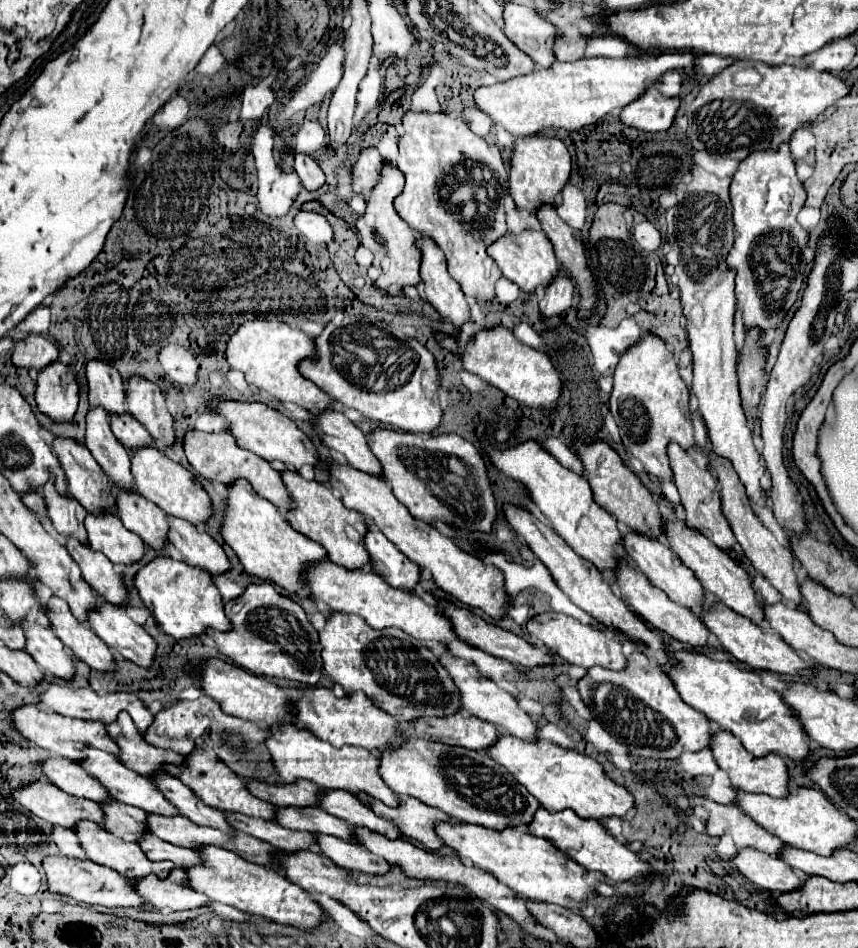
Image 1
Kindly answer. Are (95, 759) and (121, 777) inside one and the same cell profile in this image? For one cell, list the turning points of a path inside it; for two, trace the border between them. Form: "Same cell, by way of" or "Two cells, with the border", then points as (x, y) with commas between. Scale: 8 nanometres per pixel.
Same cell, by way of (106, 776)

